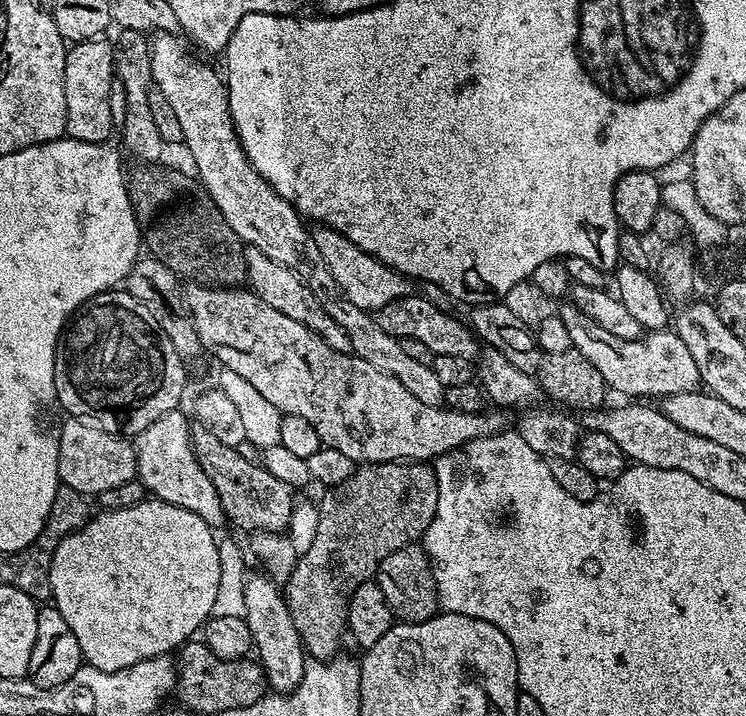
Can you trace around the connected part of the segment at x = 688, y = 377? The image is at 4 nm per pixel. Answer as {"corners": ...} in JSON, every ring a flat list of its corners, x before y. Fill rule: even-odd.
{"corners":[[565,302,558,308,558,314,562,322,566,322,566,330,570,330,572,347,594,365,598,374,602,374,605,385,611,391,613,388,621,392,624,398,663,398,693,391,700,384,698,366,694,366,694,358,690,350,686,350,686,342,682,342,675,330,652,330,639,340,627,340,614,338,610,330,602,330,598,322,579,312,571,302]]}

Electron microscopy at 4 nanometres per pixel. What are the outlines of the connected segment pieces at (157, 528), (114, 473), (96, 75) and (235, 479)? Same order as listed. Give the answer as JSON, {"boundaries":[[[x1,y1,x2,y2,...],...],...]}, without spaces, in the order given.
{"boundaries":[[[146,498,140,504,135,504,122,510,113,512,101,511,93,515,85,528,79,528,74,534,70,534,60,543,58,550,54,550,54,562,50,562,50,590,52,591,51,603,66,618,66,626,78,638,78,646,83,663,94,666,98,670,113,672,134,666,143,660,149,660,155,656,166,656,175,653,185,642,191,641,192,636,201,631,212,616,214,598,218,595,218,574,220,573,220,549,217,537,212,537,214,530,198,514,190,514,190,510,182,510,173,504,167,504,155,498]],[[68,418,60,426,58,474,63,487,85,494,114,490,114,486,122,486,122,482,137,479,136,450,125,437,117,433,102,430,87,420]],[[107,39,81,40,68,48,64,89,66,90,66,133,78,142,103,144,112,136,112,88,114,92,114,48]],[[199,426,192,428,192,449,198,458,198,466,202,466,202,470,206,470,206,478,210,478,210,482,214,482,214,490,218,490,218,498,222,501,225,521,236,528,244,528,245,533,249,532,278,532,283,533,284,528,292,520,292,493,294,488,291,484,282,482,282,478,274,478,274,474,270,474,259,463,256,464,252,460,247,460,243,456,240,448,231,448,226,446,216,437,210,434,210,430]]]}

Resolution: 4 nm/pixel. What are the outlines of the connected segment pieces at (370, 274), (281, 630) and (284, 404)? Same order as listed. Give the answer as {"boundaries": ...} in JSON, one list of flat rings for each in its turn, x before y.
{"boundaries":[[[316,226,311,229,311,234,313,242,322,254,322,262,326,262,326,270,334,274,334,282,338,282,342,294,346,294,346,298,350,298,354,306,365,310,379,310,403,296,413,295,413,281,401,272,387,268,378,258,354,246,354,242,350,242,341,232,335,232,333,228]],[[267,574,259,575,249,575,246,582,246,610,243,617,250,626,252,646,260,665,268,676,269,689,276,694,287,694,295,690,302,682,306,649,294,626,294,620,290,618,281,585]],[[192,282,183,289,182,295,185,304,188,305,188,312,192,315,194,330,198,330,198,338,200,339,201,345,203,345,207,351,209,348,209,350,221,360,220,364,223,365,223,367,234,370,241,378,246,378,247,382,250,382,250,384,254,386,254,389,258,390,258,392,283,415,306,418,306,422,310,422,310,426,314,426,314,430,318,430,318,438,323,447,339,450,341,454,346,454,346,458,350,458,353,462,371,464,373,466,393,462,432,462,435,461,437,456,445,456,448,452,453,452,455,448,464,447,465,444,469,444,472,440,477,440,483,436,494,436,497,432,505,431,505,413,503,411,492,410,496,412,488,412,489,410,481,410,479,412,453,412,452,409,447,406,418,402,418,398,414,398,414,394,410,394,410,390,406,390,406,386,402,386,402,382,398,382,398,378,394,378,389,372,378,370,378,366,370,366,370,362,366,362,362,358,352,355,351,352,339,352,330,346,326,346,326,342,322,342,318,338,318,334,314,334,309,328,302,326,302,322,294,322,294,318,286,318,286,314,281,314,279,310,274,310,274,306,262,302,262,298,258,298,255,292,249,290,247,287,224,287,213,286,208,282]]]}

